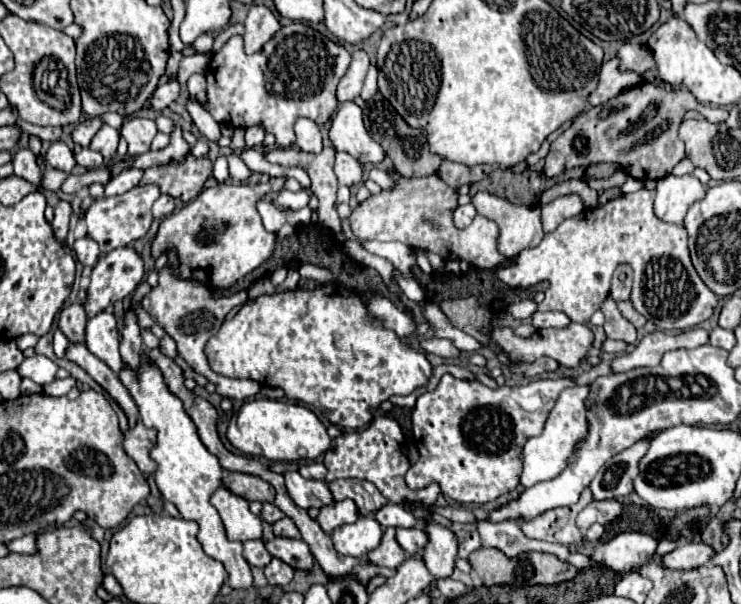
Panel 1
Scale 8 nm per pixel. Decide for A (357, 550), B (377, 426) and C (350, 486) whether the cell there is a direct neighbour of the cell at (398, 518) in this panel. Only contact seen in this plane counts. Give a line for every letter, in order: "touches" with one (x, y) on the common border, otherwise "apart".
A: touches (377, 521)
B: touches (396, 503)
C: touches (381, 507)

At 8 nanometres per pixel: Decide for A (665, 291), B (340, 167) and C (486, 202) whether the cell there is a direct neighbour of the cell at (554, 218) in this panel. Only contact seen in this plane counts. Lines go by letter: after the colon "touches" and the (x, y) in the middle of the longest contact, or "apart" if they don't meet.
A: touches (565, 220)
B: apart
C: touches (541, 220)

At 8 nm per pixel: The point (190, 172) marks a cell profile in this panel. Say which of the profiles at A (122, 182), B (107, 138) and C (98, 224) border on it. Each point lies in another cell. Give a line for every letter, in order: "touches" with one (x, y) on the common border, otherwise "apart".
A: touches (141, 177)
B: apart
C: touches (152, 184)

